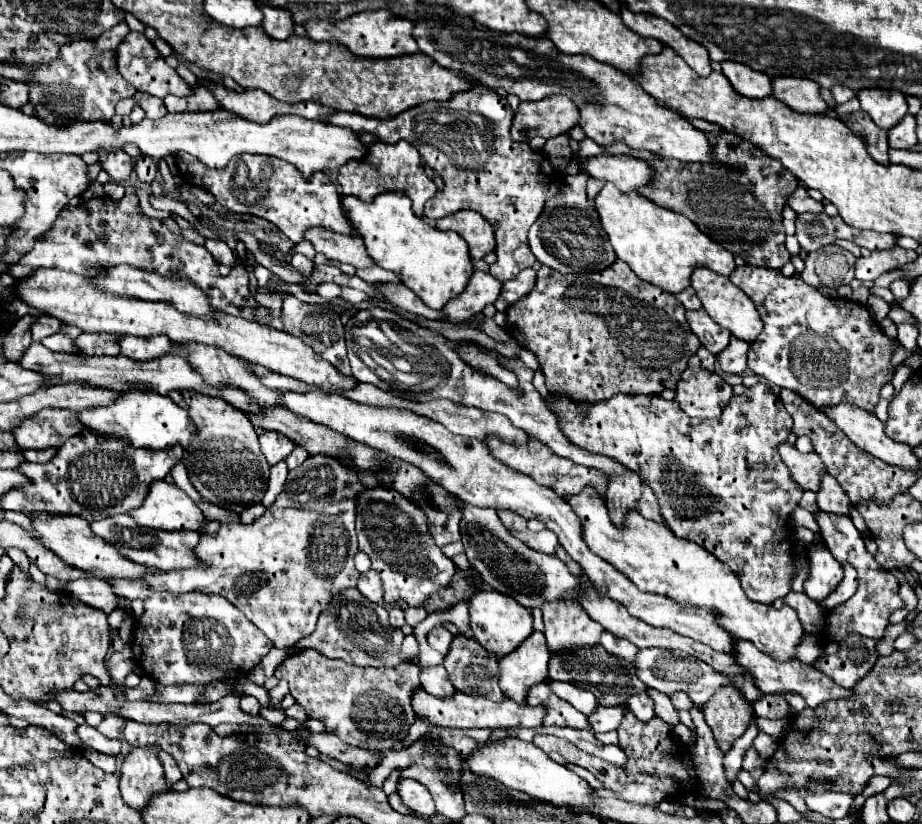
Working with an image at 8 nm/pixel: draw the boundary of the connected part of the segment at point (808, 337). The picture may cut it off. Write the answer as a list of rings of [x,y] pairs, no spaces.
[[[741,266],[735,268],[729,278],[755,302],[765,324],[763,334],[749,348],[749,370],[753,370],[757,376],[763,376],[769,384],[797,392],[815,406],[849,402],[873,412],[875,404],[879,402],[881,386],[891,380],[893,368],[889,364],[889,358],[899,346],[893,346],[891,340],[879,330],[879,324],[871,318],[867,306],[847,298],[827,298],[817,288],[805,284],[801,278],[787,278],[773,268]]]

